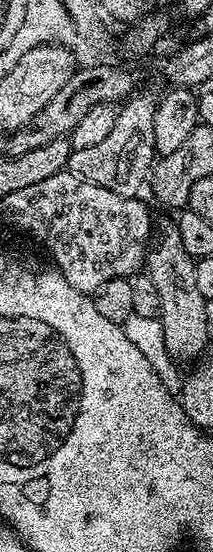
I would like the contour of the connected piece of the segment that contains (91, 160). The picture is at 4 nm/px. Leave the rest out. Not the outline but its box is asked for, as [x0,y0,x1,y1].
[67,91,157,197]

